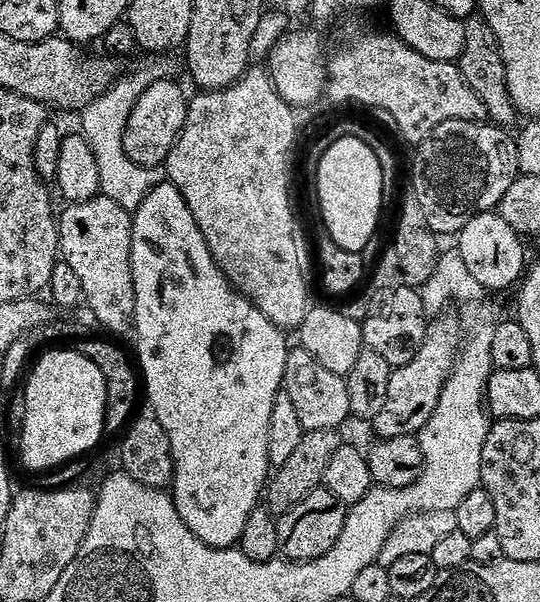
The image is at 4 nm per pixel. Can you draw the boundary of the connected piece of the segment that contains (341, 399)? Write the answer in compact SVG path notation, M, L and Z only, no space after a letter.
M294 348L287 359L285 368L284 396L295 409L302 430L340 430L340 425L351 417L351 395L347 395L347 380L342 374L327 371L306 349Z

